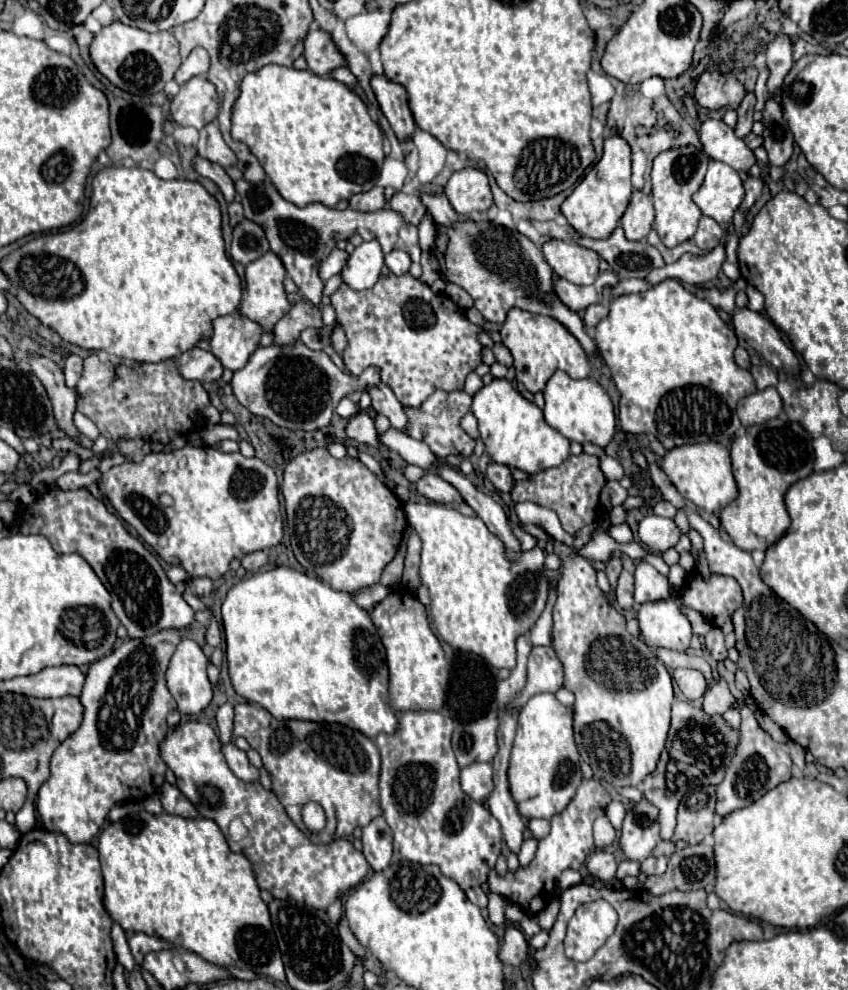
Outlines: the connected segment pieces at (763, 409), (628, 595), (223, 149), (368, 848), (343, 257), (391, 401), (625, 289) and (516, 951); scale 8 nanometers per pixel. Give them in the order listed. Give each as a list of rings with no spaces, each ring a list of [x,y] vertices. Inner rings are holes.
[[[765,388],[739,400],[737,414],[741,418],[741,424],[747,428],[751,424],[763,424],[771,418],[777,418],[781,410],[783,410],[783,400],[779,392],[775,388]]]
[[[625,570],[621,572],[615,594],[617,594],[617,602],[623,610],[631,610],[635,606],[635,600],[633,600],[633,574],[629,574]]]
[[[217,122],[207,124],[201,132],[199,132],[199,142],[197,142],[197,154],[205,160],[211,160],[215,164],[221,164],[223,168],[227,166],[235,166],[237,158],[235,152],[225,144]]]
[[[377,816],[375,820],[371,820],[371,824],[367,824],[363,828],[361,840],[363,840],[363,854],[375,872],[379,872],[391,864],[393,836],[391,836],[391,828],[383,820],[383,816]]]
[[[333,248],[333,250],[331,250],[331,254],[323,260],[321,270],[319,270],[319,276],[327,282],[331,276],[341,274],[341,270],[343,270],[343,268],[345,268],[345,264],[347,264],[347,258],[349,258],[349,254],[347,254],[345,250]]]
[[[379,384],[379,386],[373,386],[373,388],[365,390],[365,392],[371,394],[375,412],[385,414],[391,420],[391,428],[405,432],[405,428],[407,428],[407,414],[405,414],[403,404],[395,398],[393,390],[389,386],[385,386],[385,384]]]
[[[629,278],[629,280],[621,280],[612,288],[612,296],[617,297],[623,294],[635,294],[635,292],[645,292],[647,288],[651,288],[651,284],[639,280],[639,278]]]
[[[511,926],[507,932],[505,932],[505,942],[501,946],[501,954],[499,958],[505,962],[505,964],[511,964],[511,966],[519,966],[525,958],[527,958],[527,952],[529,952],[529,944],[525,940],[525,934]]]

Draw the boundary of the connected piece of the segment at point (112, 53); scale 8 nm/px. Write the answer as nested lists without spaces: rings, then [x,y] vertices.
[[[113,22],[105,26],[99,34],[95,34],[91,44],[91,60],[97,70],[107,76],[115,86],[131,94],[155,94],[165,88],[173,74],[181,66],[179,42],[173,32],[143,32],[139,28],[125,26],[121,22]]]

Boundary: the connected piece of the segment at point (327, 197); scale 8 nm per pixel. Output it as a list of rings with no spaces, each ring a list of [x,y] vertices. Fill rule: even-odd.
[[[267,64],[243,78],[241,94],[233,106],[231,136],[249,146],[279,194],[297,206],[319,202],[333,208],[337,202],[347,200],[353,194],[371,190],[377,184],[385,160],[383,134],[377,122],[371,120],[365,102],[351,88],[335,78],[317,76],[311,70],[297,70],[279,64]]]

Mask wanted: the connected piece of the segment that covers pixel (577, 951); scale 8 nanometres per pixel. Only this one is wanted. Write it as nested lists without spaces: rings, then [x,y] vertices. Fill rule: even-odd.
[[[607,900],[581,904],[569,920],[565,936],[565,956],[571,960],[589,960],[597,948],[615,932],[617,912]]]

